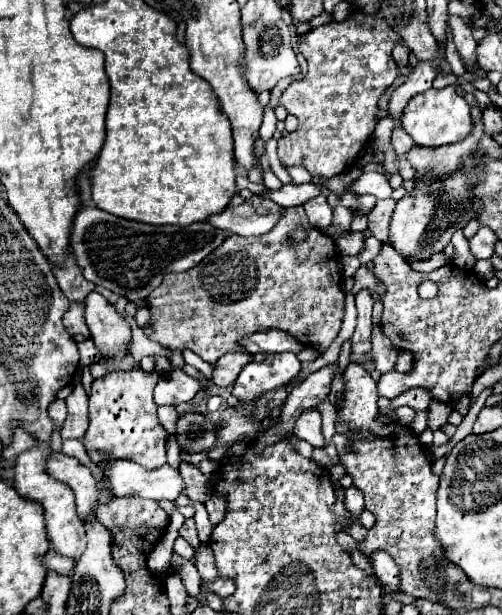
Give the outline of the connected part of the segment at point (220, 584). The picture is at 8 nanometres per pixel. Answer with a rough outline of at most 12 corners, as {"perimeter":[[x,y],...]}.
{"perimeter":[[216,578],[210,590],[222,598],[234,592],[232,580]]}

